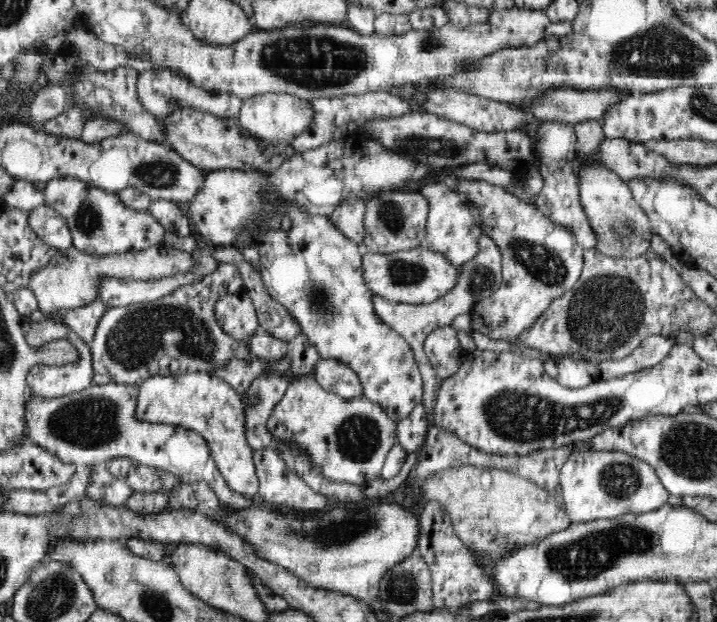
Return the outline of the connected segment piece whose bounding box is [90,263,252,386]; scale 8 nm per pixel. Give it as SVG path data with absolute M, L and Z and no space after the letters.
M220 263L220 266L199 281L176 287L170 294L152 302L140 302L128 306L109 308L100 318L93 341L90 343L93 358L93 384L123 383L142 384L148 378L162 375L179 375L223 367L228 359L252 358L247 342L235 339L218 325L214 304L220 298L243 291L243 277L234 264Z

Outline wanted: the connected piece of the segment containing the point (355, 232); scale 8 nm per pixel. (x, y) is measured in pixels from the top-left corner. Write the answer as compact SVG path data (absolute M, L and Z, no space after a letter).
M348 198L342 202L334 212L330 214L329 219L336 225L349 239L358 242L358 246L363 245L365 228L363 225L363 216L366 209L367 199Z

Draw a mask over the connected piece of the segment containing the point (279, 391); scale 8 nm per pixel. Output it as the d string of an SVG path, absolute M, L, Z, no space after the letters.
M276 372L276 375L258 376L252 380L250 388L242 395L251 408L246 414L246 439L250 447L262 450L271 447L271 434L267 430L267 420L277 402L283 397L290 377Z

